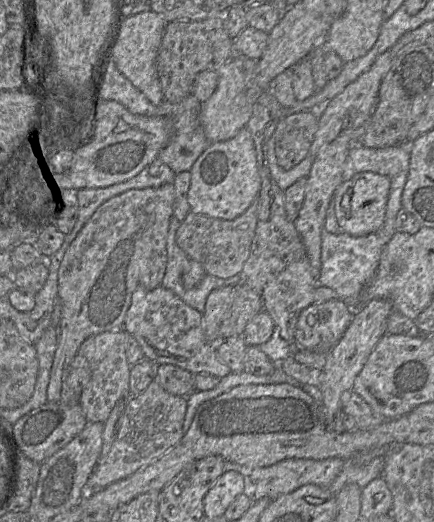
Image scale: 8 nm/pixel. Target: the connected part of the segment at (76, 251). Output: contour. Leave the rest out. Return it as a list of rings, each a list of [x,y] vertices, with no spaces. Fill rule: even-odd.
[[[173,183],[158,188],[131,189],[101,204],[70,243],[58,270],[58,298],[61,303],[59,342],[54,354],[47,389],[49,402],[80,404],[81,393],[68,385],[70,364],[82,342],[93,335],[123,328],[131,296],[137,288],[153,290],[161,285],[167,264],[166,241],[173,217]]]

